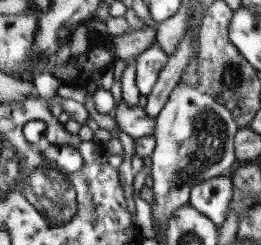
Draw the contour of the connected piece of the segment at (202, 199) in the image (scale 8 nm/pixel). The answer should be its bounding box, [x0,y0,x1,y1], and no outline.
[187,173,231,229]

